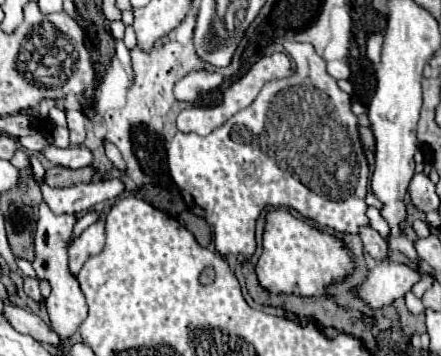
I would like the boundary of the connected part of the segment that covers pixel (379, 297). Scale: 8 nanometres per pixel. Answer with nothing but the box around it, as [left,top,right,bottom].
[359,262,421,308]

